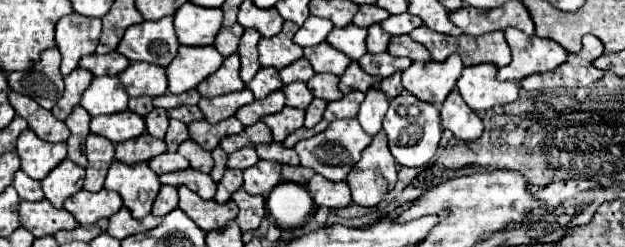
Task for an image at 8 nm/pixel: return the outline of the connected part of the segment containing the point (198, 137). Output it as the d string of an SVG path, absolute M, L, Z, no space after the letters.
M231 116L231 118L223 120L223 122L217 122L217 124L209 124L207 120L197 120L197 122L189 124L189 136L201 148L211 152L213 148L219 146L221 138L231 136L231 134L239 134L243 128L245 126L235 116Z

